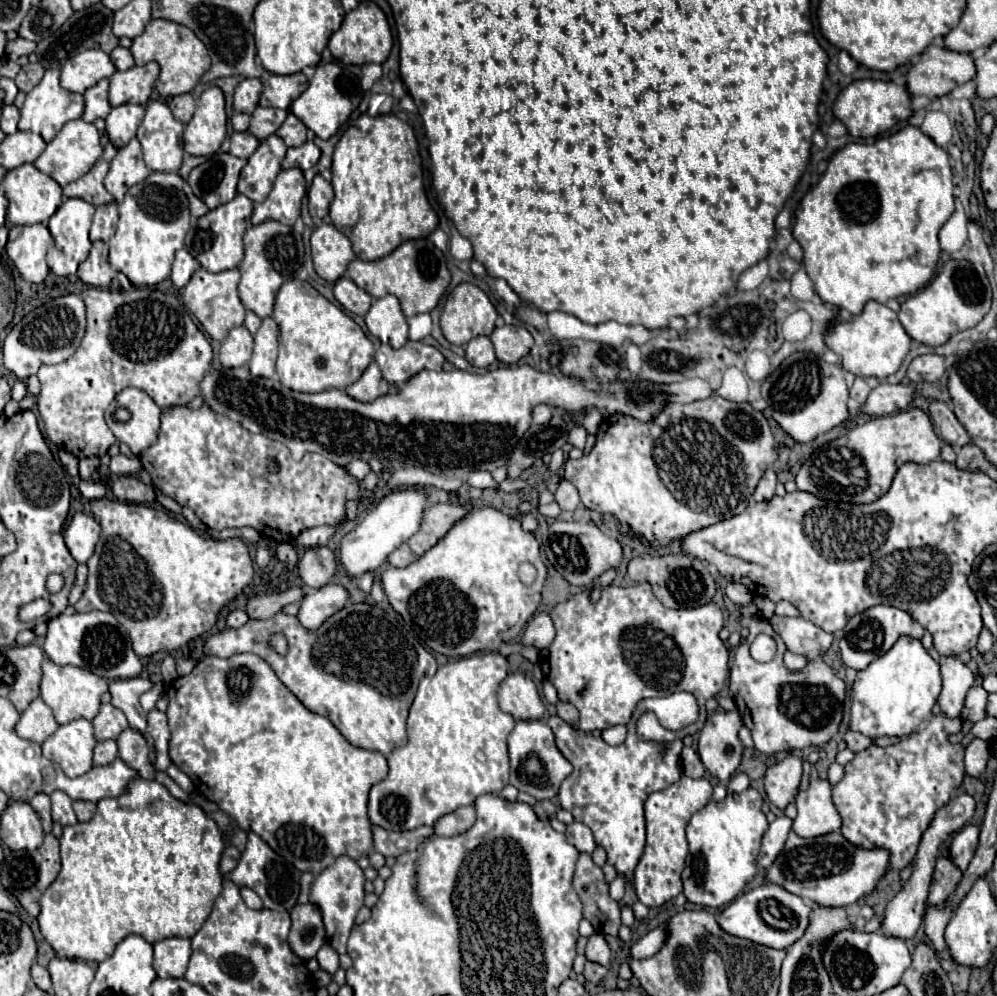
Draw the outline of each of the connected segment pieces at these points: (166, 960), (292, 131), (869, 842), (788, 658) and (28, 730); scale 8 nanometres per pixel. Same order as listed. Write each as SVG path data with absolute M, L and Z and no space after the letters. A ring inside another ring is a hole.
M165 938L157 942L153 956L153 968L159 978L183 978L189 956L191 942L187 938Z
M289 112L281 128L275 132L287 146L301 146L307 142L307 126L293 114Z
M937 714L931 722L919 732L901 738L897 744L879 748L871 746L863 752L855 754L855 760L845 766L845 778L833 786L833 804L843 818L843 836L861 848L885 848L891 852L891 868L903 870L917 854L923 832L929 828L933 814L951 800L951 792L963 782L963 748L959 744L951 744L947 736L951 732L961 730L961 720L947 718L945 714Z
M785 652L785 666L789 668L789 670L793 670L793 672L797 672L797 670L801 670L805 664L807 664L807 658L803 658L803 656L799 656L799 654L793 654L793 652Z
M41 698L29 704L29 708L21 714L19 724L15 726L21 738L37 742L37 744L43 744L43 740L47 740L57 728L59 724L55 722L51 708Z

